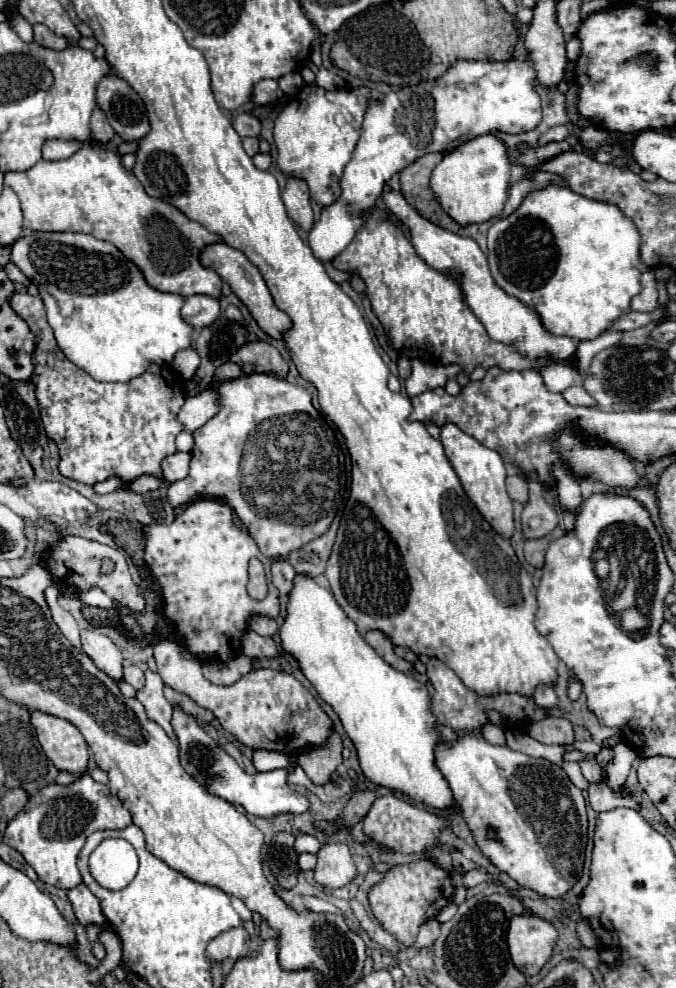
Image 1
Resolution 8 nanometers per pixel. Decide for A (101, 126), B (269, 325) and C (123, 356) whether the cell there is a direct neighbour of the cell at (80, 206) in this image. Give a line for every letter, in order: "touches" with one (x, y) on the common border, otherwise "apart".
A: touches (99, 140)
B: touches (210, 266)
C: touches (119, 250)

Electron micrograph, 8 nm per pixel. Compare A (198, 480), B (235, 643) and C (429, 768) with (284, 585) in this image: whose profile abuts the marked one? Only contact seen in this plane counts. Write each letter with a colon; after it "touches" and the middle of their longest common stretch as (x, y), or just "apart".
A: touches (278, 556)
B: touches (271, 581)
C: touches (291, 585)

